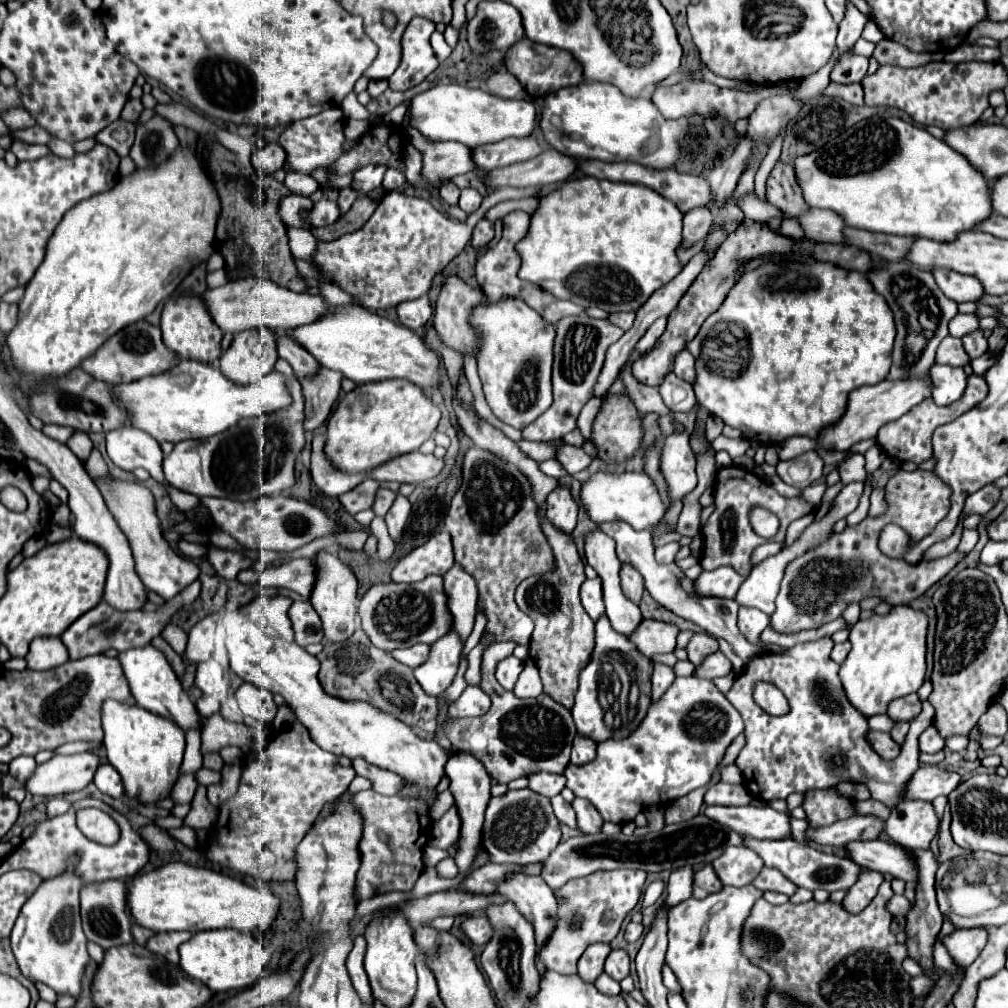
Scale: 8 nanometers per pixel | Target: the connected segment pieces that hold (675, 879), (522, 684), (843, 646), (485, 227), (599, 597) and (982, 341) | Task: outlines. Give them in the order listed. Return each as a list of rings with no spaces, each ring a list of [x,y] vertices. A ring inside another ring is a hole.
[[[683,866],[675,872],[671,872],[671,878],[669,878],[669,884],[667,884],[667,896],[663,900],[663,906],[667,910],[671,910],[673,906],[681,904],[683,900],[691,898],[693,894],[693,872],[691,868]]]
[[[525,662],[525,668],[523,668],[513,692],[519,698],[535,698],[535,696],[539,696],[543,692],[541,678],[539,678],[537,666],[533,662]]]
[[[841,642],[841,644],[835,644],[835,648],[833,648],[833,652],[831,652],[831,658],[833,658],[837,664],[841,664],[841,662],[847,658],[849,650],[851,650],[851,642]]]
[[[481,220],[475,228],[473,228],[473,238],[471,238],[471,246],[473,248],[483,248],[493,240],[493,222],[491,220]]]
[[[593,578],[593,580],[585,580],[581,586],[581,602],[583,608],[587,610],[587,614],[597,620],[597,616],[605,614],[605,606],[603,606],[603,592],[601,592],[601,578]]]
[[[971,332],[971,334],[963,336],[961,340],[963,340],[963,346],[971,358],[979,358],[981,354],[985,354],[989,350],[987,338],[981,332]]]

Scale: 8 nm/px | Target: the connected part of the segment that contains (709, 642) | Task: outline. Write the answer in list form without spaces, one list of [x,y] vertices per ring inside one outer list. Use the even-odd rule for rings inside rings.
[[[705,632],[695,634],[695,636],[691,638],[691,642],[687,644],[689,660],[691,660],[695,666],[699,666],[699,664],[703,662],[703,658],[705,658],[705,656],[709,656],[709,654],[713,654],[713,652],[717,652],[717,650],[719,650],[717,640],[715,640],[713,636],[705,634]]]

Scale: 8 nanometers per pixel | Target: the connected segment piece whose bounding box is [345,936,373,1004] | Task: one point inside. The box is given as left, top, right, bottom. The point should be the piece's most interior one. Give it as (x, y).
(354, 963)

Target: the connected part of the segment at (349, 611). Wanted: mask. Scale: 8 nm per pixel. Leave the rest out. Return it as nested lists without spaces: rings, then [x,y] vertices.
[[[327,550],[317,552],[315,556],[317,562],[317,584],[311,594],[311,604],[317,610],[317,614],[323,620],[323,636],[329,642],[345,642],[349,636],[353,636],[357,628],[357,578],[349,570],[347,564],[343,564],[337,556],[333,556]]]

